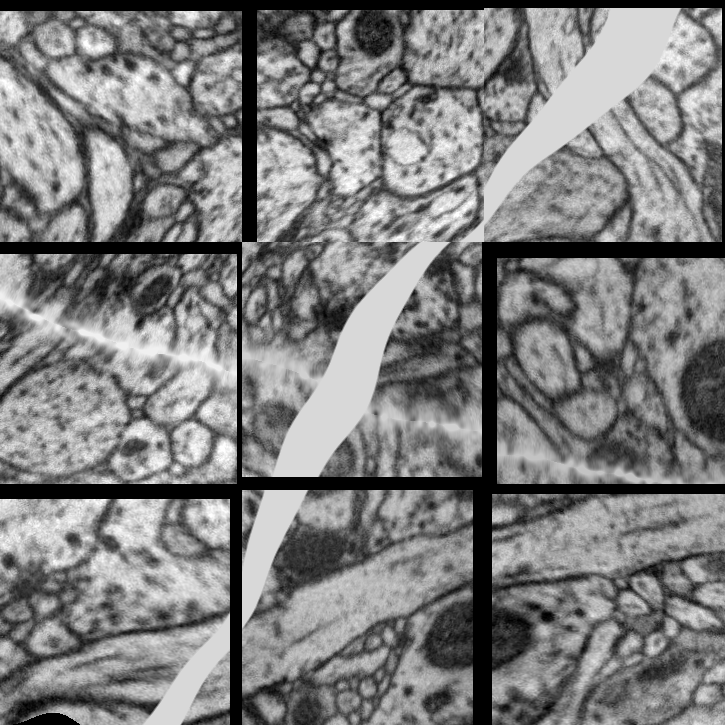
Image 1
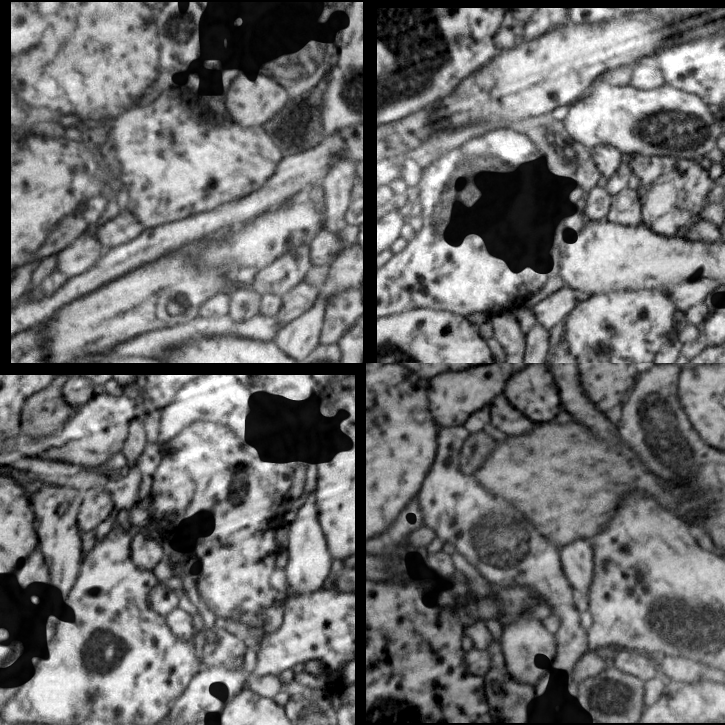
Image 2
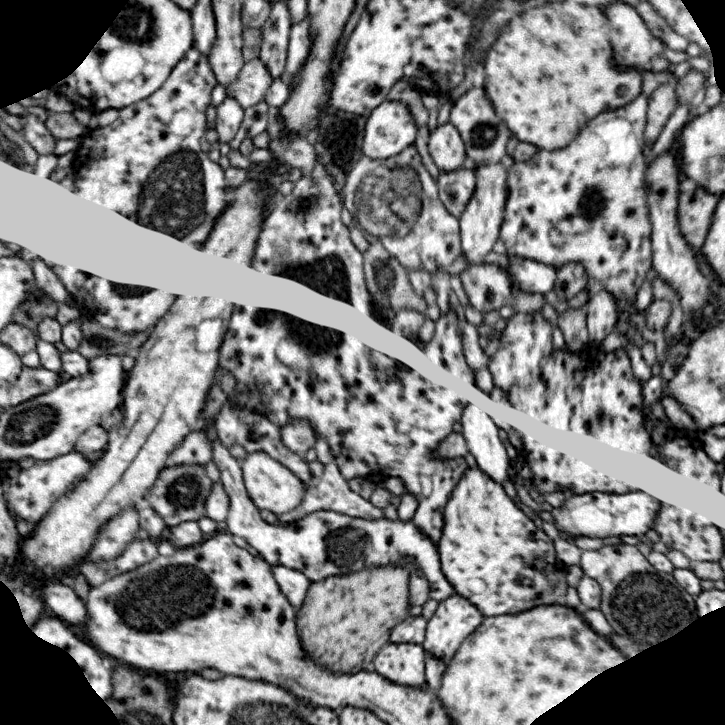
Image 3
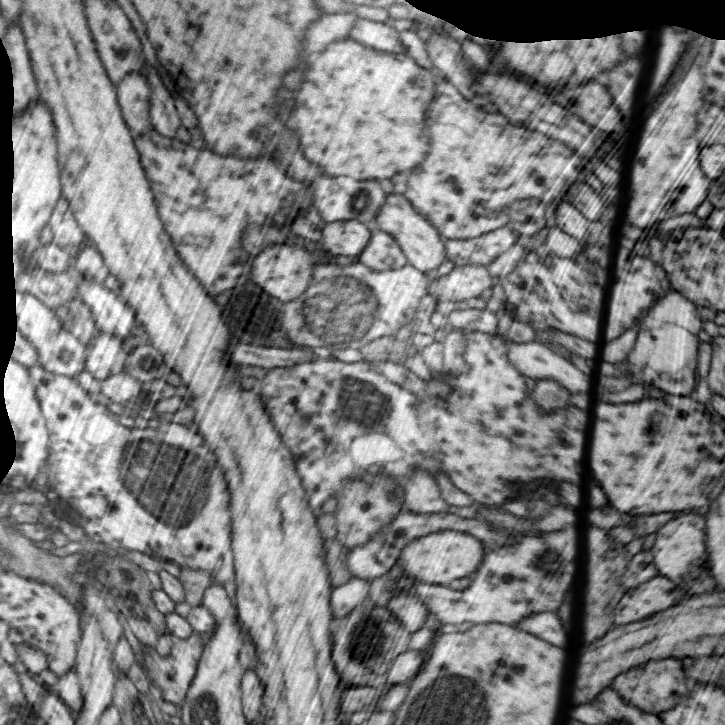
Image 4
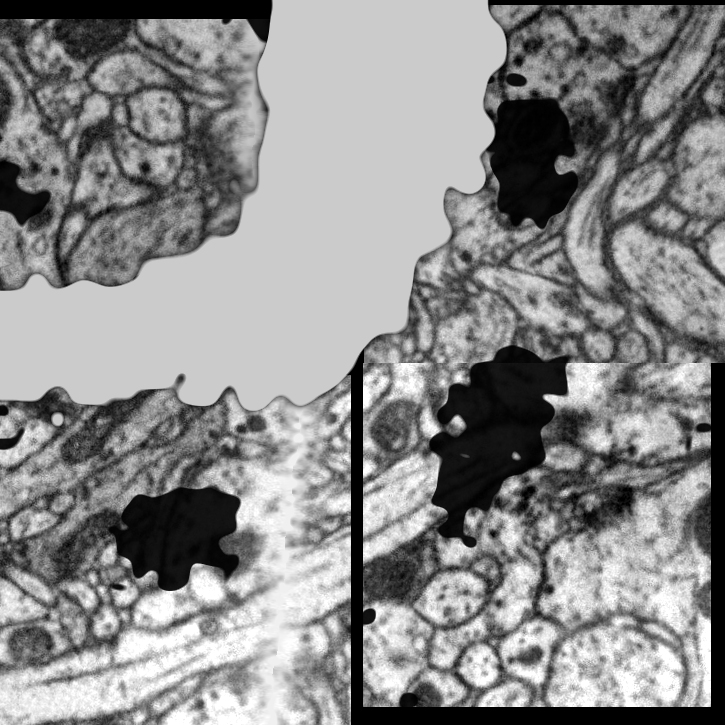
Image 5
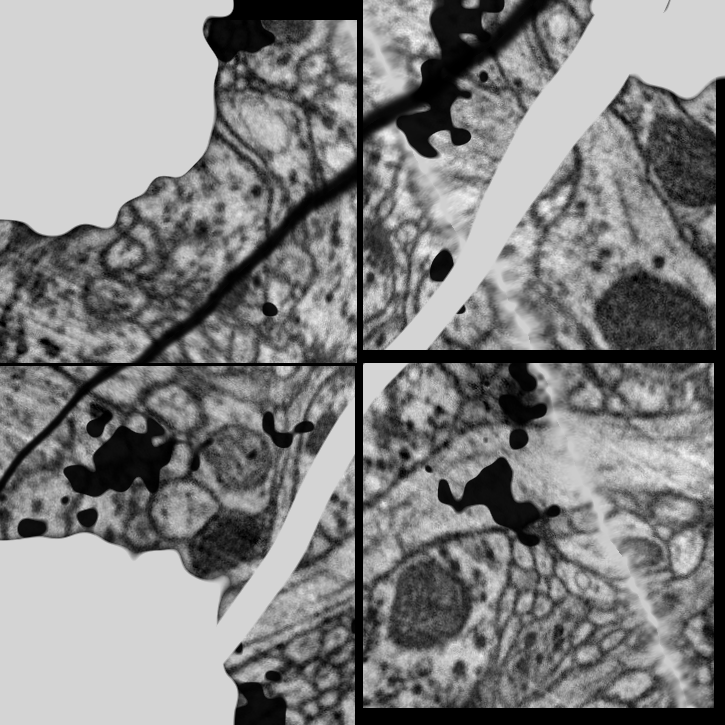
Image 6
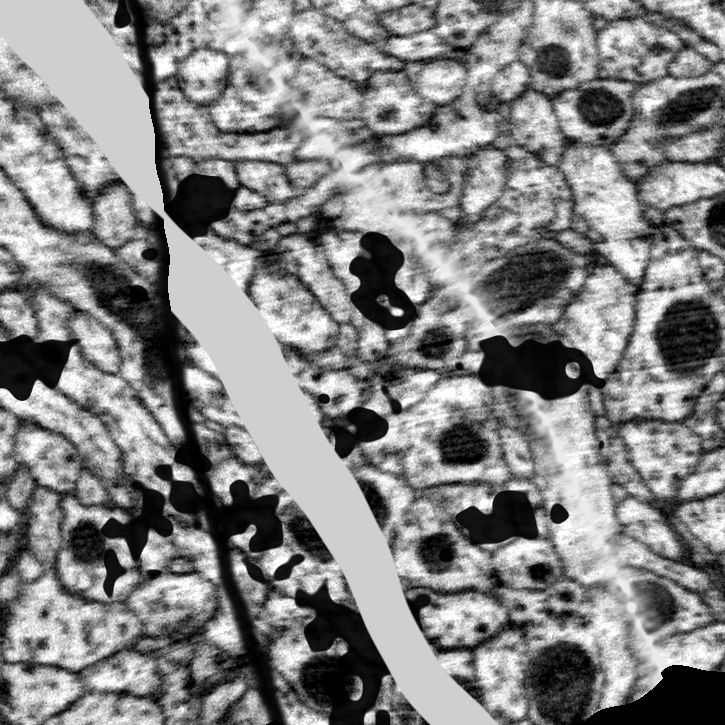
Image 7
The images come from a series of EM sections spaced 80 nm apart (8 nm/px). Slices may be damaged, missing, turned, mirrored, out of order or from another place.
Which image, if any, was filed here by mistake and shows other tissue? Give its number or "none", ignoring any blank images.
7

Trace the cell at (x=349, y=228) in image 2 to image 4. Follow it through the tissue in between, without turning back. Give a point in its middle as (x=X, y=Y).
(x=104, y=357)

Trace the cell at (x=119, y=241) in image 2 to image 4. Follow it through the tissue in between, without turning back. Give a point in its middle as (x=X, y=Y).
(x=163, y=119)

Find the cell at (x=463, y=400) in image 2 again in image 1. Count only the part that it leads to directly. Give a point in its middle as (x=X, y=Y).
(x=511, y=92)

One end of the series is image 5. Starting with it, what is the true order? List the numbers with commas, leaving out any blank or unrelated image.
5, 1, 6, 4, 3, 2

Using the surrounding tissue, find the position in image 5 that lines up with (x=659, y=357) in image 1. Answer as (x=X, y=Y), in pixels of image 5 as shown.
(x=46, y=123)

